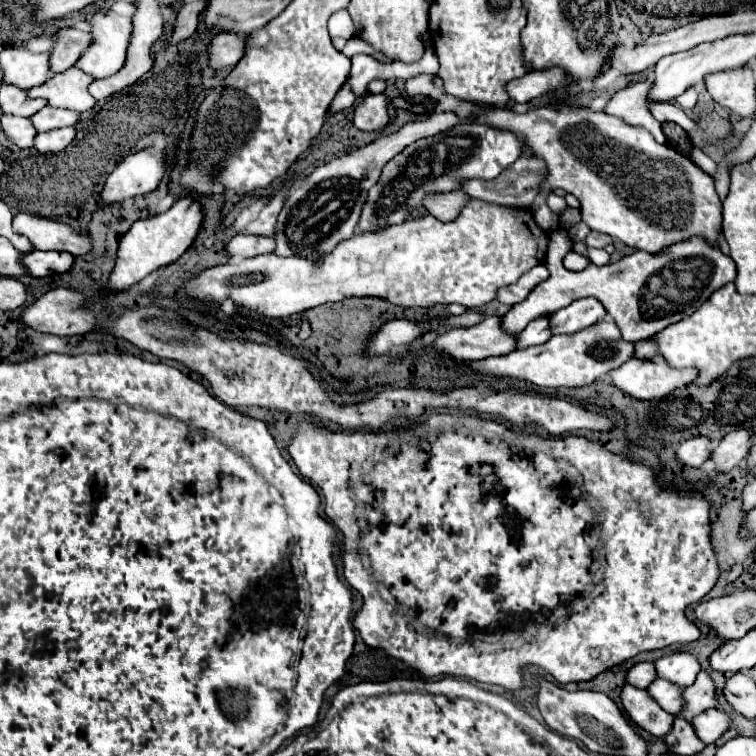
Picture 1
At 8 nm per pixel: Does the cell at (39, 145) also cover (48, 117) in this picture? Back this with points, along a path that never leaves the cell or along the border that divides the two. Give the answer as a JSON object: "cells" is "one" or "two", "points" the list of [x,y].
{"cells":"two","points":[[37,133],[53,131],[56,129],[61,129],[62,127],[75,126]]}

